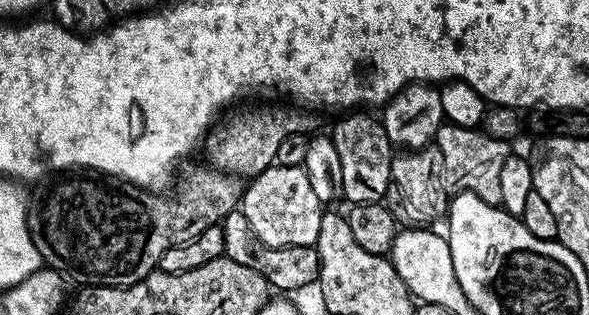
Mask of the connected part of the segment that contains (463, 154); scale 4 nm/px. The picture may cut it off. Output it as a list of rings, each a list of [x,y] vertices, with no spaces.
[[[445,124],[438,128],[434,139],[442,152],[444,185],[449,191],[469,190],[486,204],[500,206],[502,200],[502,164],[506,164],[510,153],[509,143],[498,140],[483,129]]]

